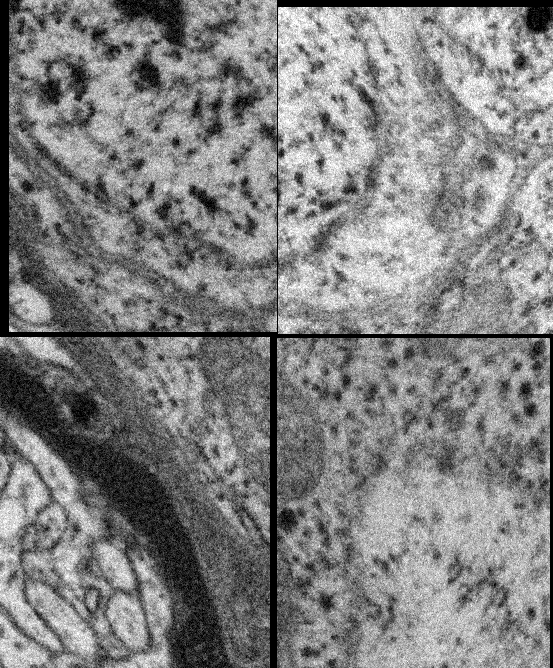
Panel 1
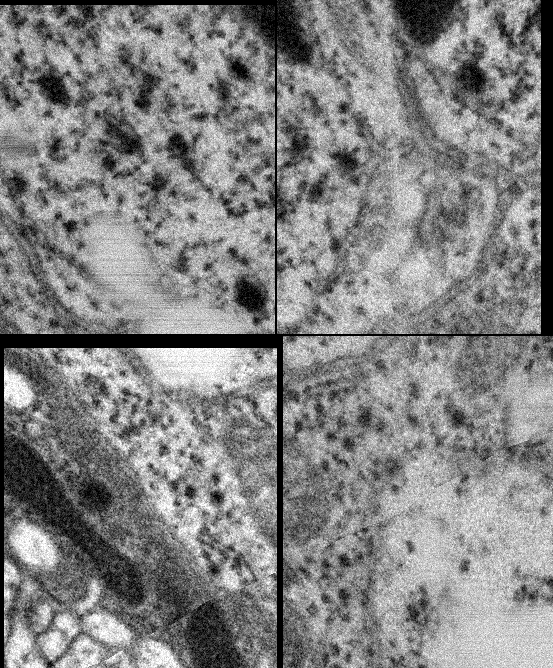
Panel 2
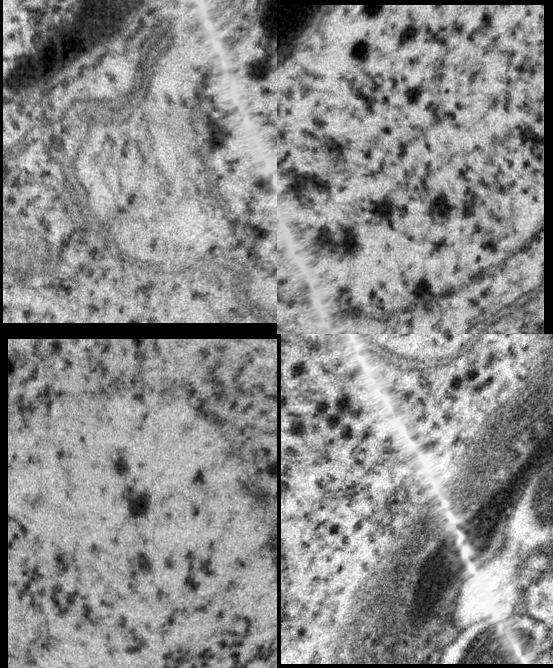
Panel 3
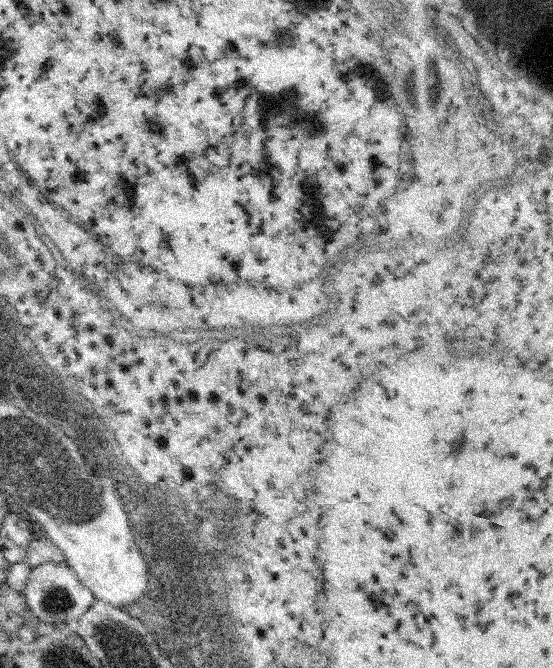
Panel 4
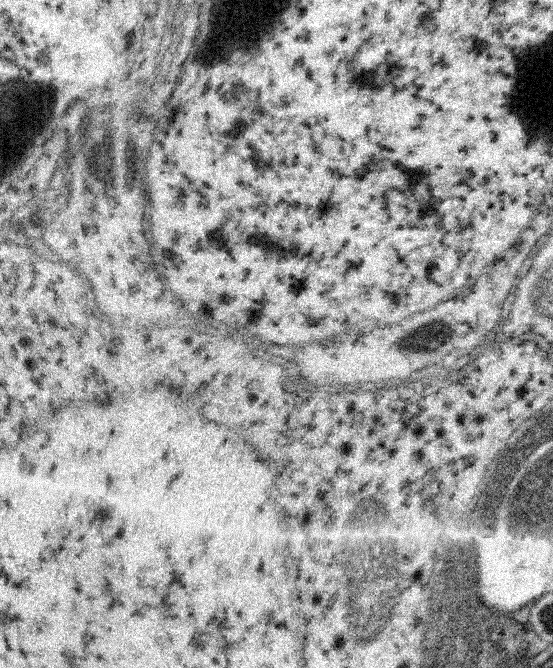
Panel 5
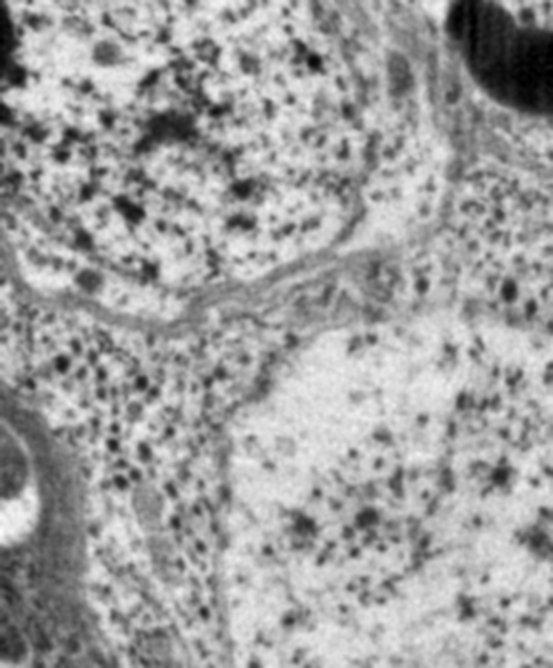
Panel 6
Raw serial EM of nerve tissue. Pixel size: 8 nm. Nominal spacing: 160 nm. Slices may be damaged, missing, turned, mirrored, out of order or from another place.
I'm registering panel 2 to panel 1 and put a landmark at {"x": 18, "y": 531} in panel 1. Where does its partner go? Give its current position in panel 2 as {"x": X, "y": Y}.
{"x": 44, "y": 623}

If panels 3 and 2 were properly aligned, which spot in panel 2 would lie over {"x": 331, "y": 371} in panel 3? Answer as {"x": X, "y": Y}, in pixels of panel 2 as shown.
{"x": 263, "y": 427}

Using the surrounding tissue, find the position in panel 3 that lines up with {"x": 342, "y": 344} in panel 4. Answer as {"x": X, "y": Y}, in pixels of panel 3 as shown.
{"x": 260, "y": 366}

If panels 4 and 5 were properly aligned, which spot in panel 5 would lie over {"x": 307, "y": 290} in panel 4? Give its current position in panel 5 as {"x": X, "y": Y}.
{"x": 259, "y": 349}

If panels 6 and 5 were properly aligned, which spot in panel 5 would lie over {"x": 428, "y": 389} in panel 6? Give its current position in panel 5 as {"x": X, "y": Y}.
{"x": 121, "y": 464}

